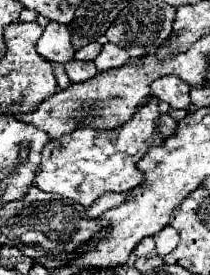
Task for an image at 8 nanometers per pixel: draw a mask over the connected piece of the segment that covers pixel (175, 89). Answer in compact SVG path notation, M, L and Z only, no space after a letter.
M175 75L157 79L155 85L151 85L151 89L159 101L167 101L173 109L189 109L191 107L191 99L189 99L191 87L187 87Z

